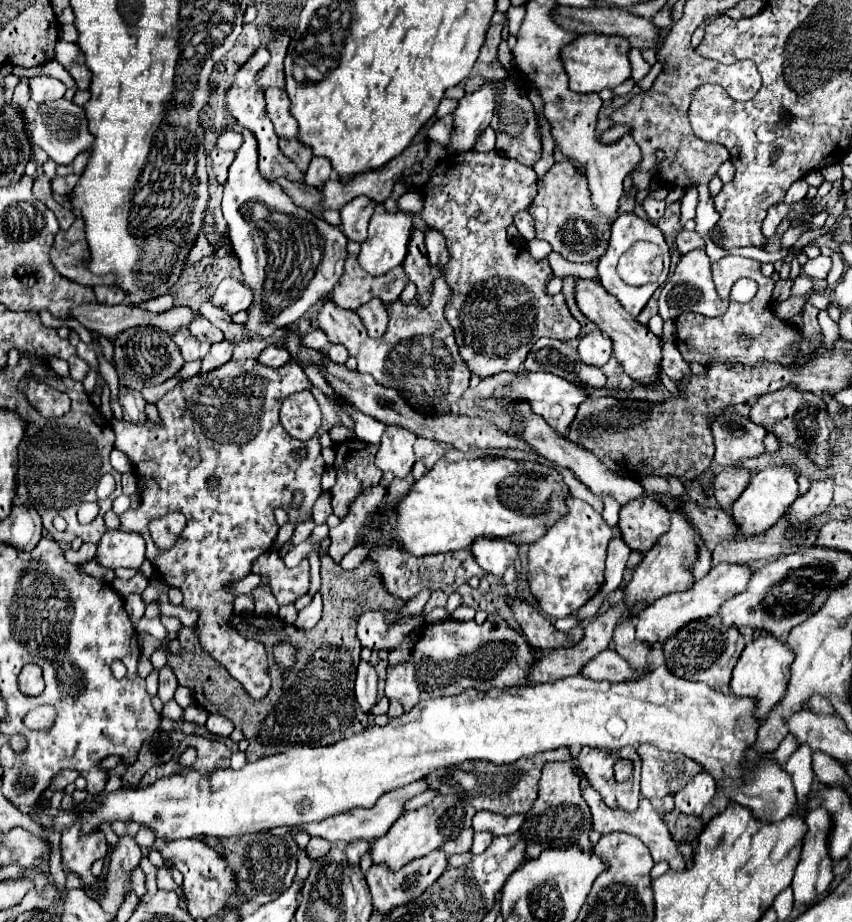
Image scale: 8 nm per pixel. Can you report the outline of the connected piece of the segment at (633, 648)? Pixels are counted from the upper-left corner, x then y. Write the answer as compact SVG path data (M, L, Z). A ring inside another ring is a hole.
M624 616L614 628L614 650L634 668L634 670L644 670L646 668L646 658L650 654L650 648L646 644L636 642L634 638L634 618Z

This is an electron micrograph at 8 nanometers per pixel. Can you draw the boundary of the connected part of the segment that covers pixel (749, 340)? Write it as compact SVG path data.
M724 256L712 264L712 276L714 276L716 292L720 298L728 298L734 282L740 278L752 278L758 284L758 292L746 304L730 302L728 310L716 318L706 318L694 312L684 312L676 318L676 328L678 328L676 346L688 364L696 362L696 364L702 364L704 368L712 364L736 366L736 362L748 368L756 364L764 364L764 362L792 364L796 356L796 348L800 344L800 330L792 326L790 322L776 320L772 316L774 280L764 276L760 268L762 268L760 262L742 258L742 256Z

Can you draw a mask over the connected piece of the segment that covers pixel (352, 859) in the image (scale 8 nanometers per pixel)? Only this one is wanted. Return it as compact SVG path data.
M356 840L356 842L350 842L346 844L346 856L348 856L348 862L350 864L358 864L362 854L368 850L368 842L366 840Z

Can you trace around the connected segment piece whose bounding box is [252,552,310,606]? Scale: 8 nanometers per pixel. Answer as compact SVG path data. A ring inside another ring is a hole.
M264 552L264 556L254 562L252 572L268 578L280 606L294 604L300 596L308 592L310 586L308 562L302 560L296 568L286 568L276 552Z

